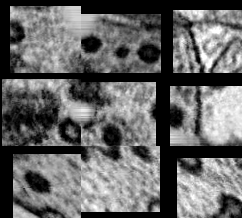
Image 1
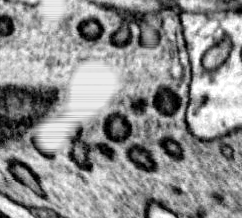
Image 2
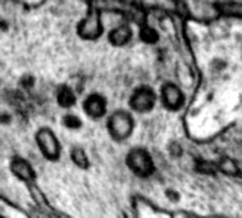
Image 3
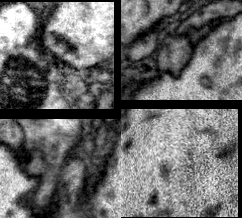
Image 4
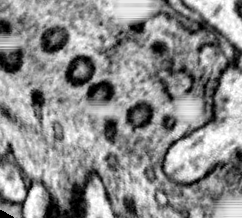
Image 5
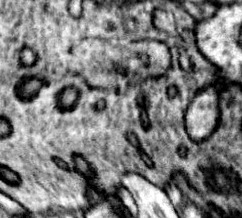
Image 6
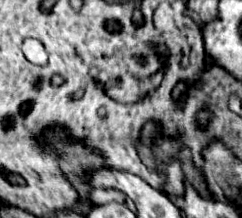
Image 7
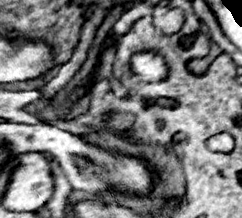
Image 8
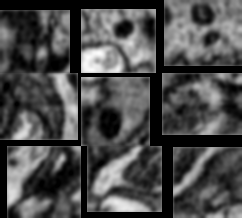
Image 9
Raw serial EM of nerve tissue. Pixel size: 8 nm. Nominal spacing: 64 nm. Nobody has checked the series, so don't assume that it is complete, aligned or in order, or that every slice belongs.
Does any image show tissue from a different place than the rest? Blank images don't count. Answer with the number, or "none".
4

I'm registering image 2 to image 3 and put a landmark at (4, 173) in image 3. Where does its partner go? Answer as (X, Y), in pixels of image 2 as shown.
(5, 174)

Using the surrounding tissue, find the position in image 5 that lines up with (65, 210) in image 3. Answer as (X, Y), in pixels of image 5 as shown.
(24, 168)

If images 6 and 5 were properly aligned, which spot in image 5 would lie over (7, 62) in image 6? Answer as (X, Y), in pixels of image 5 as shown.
(51, 8)

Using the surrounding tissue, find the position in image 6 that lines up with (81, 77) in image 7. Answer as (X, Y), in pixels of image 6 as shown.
(78, 73)

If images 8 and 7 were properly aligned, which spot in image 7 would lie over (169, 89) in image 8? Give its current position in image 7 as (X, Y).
(111, 59)

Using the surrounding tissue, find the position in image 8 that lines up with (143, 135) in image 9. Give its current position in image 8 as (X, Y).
(124, 141)

